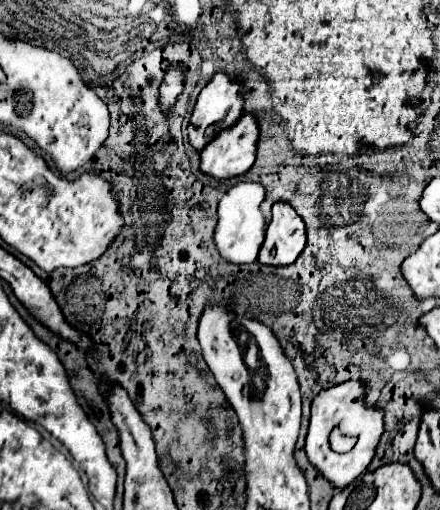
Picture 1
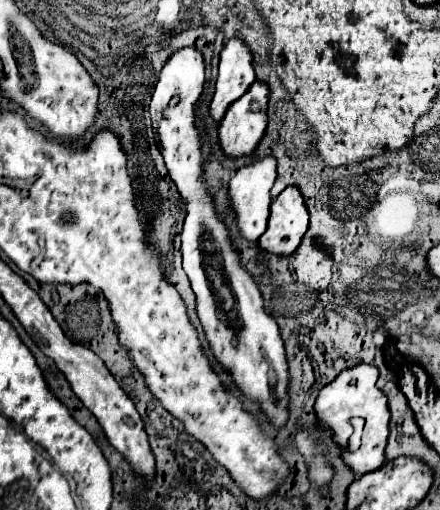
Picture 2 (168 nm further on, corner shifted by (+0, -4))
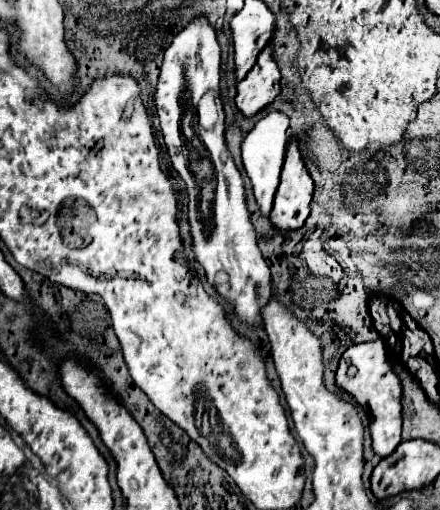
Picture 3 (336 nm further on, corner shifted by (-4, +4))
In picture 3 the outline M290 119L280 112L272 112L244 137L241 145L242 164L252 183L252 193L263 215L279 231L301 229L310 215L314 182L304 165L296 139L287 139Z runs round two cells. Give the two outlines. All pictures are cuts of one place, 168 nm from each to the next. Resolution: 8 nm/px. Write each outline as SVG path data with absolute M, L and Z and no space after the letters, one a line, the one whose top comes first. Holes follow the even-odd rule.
M272 112L260 121L244 137L241 145L242 164L252 183L252 193L263 215L269 216L280 183L280 174L286 157L290 119L280 112Z
M289 139L280 183L268 216L271 226L279 231L301 229L310 215L314 182L301 154L296 139Z

